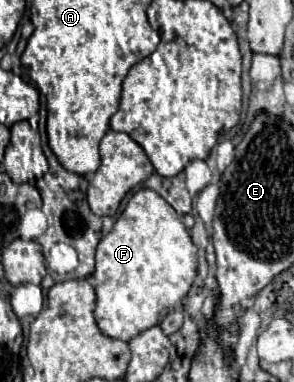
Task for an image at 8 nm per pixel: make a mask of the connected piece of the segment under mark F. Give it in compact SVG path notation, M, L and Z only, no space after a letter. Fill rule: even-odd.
M141 188L131 196L113 230L101 238L95 262L97 326L105 336L129 342L139 332L161 324L163 316L187 296L197 274L197 246L179 214L157 192Z

